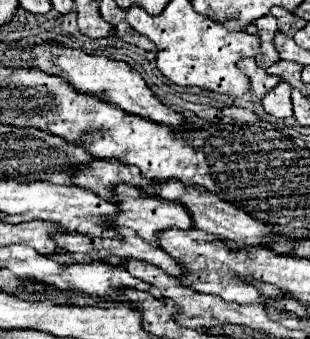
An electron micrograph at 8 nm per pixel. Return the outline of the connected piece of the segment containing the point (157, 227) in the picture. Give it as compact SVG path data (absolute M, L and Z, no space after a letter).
M124 184L116 190L116 194L120 196L120 200L114 200L118 204L118 208L120 208L120 214L116 216L114 222L118 226L132 228L140 238L144 238L152 246L156 246L160 242L160 234L166 228L178 228L178 230L190 230L190 228L194 228L190 212L180 202L164 200L160 196L150 196L150 194L144 194L140 190L134 192L134 188L124 188Z

